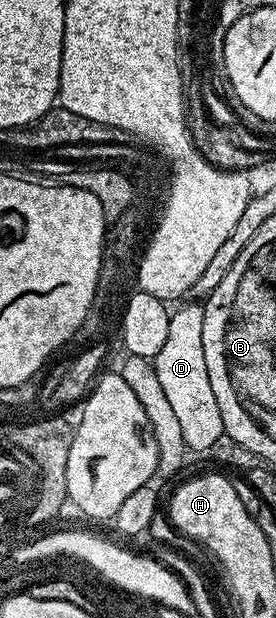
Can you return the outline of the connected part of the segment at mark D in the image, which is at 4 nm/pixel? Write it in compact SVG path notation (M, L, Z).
M200 303L174 309L171 312L168 337L153 358L157 378L181 425L186 449L192 453L209 452L217 438L225 434L217 398L214 397L205 365L204 343L201 339L203 329L204 310Z

